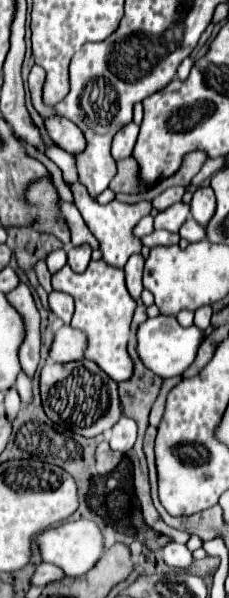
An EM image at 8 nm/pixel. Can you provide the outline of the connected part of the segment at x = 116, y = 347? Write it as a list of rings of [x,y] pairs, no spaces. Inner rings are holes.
[[[136,253],[128,259],[124,271],[110,267],[100,259],[100,261],[90,261],[84,273],[74,273],[68,265],[64,265],[64,269],[60,269],[52,277],[52,287],[56,291],[72,295],[76,301],[72,327],[88,335],[86,357],[98,363],[98,367],[104,369],[114,381],[128,381],[128,377],[132,377],[132,357],[128,355],[126,343],[130,337],[130,323],[136,309],[136,301],[140,299],[142,293],[142,275],[144,275],[142,269],[144,269],[144,257]],[[124,273],[126,273],[126,285],[124,285]]]

